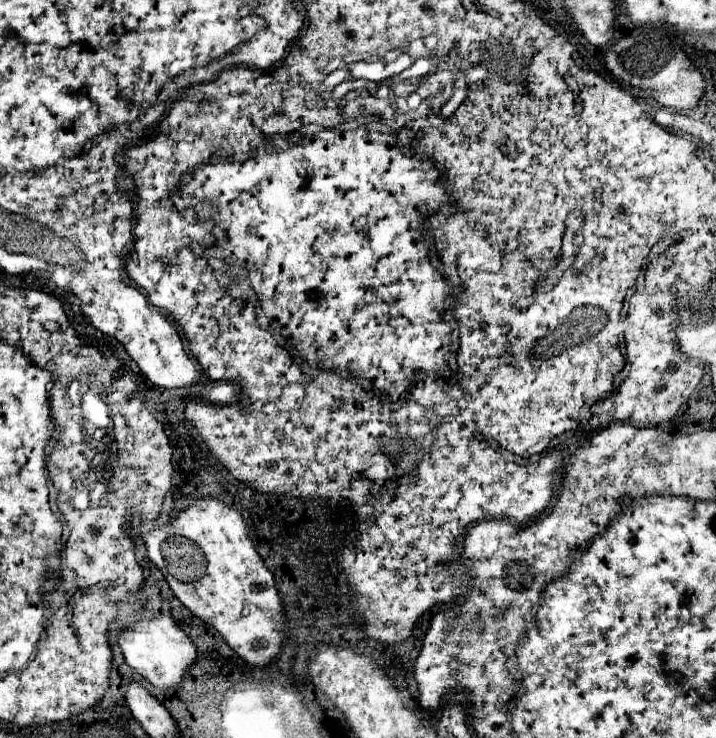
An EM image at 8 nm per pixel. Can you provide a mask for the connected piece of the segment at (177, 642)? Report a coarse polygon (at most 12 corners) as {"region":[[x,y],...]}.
{"region":[[168,616],[118,636],[122,654],[158,690],[174,690],[196,646]]}

